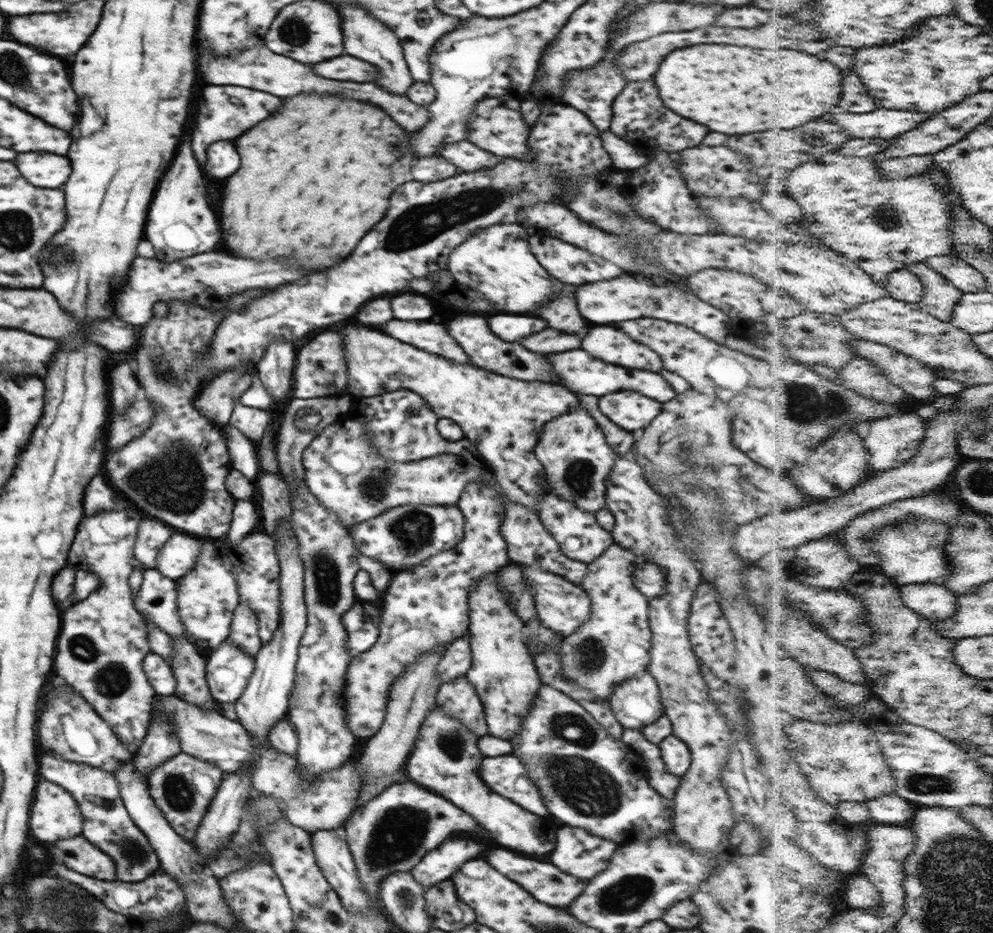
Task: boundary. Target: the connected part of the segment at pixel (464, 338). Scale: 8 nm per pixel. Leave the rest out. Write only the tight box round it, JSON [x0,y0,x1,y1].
[447,314,561,384]

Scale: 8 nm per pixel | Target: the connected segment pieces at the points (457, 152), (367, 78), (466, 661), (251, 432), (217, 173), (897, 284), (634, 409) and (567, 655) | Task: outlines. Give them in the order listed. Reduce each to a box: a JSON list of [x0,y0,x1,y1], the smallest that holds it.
[[438,138,502,173],[312,56,378,82],[437,632,472,684],[229,397,271,444],[204,140,240,183],[886,268,926,303],[598,390,662,435],[558,543,652,704]]

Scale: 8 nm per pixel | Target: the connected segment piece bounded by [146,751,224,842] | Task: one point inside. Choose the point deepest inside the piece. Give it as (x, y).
(182, 787)

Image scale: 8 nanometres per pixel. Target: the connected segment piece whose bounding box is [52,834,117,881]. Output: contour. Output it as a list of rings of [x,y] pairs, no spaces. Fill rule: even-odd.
[[[81,834],[57,840],[52,851],[74,872],[94,877],[98,880],[117,879],[114,861],[102,849],[94,846]]]

